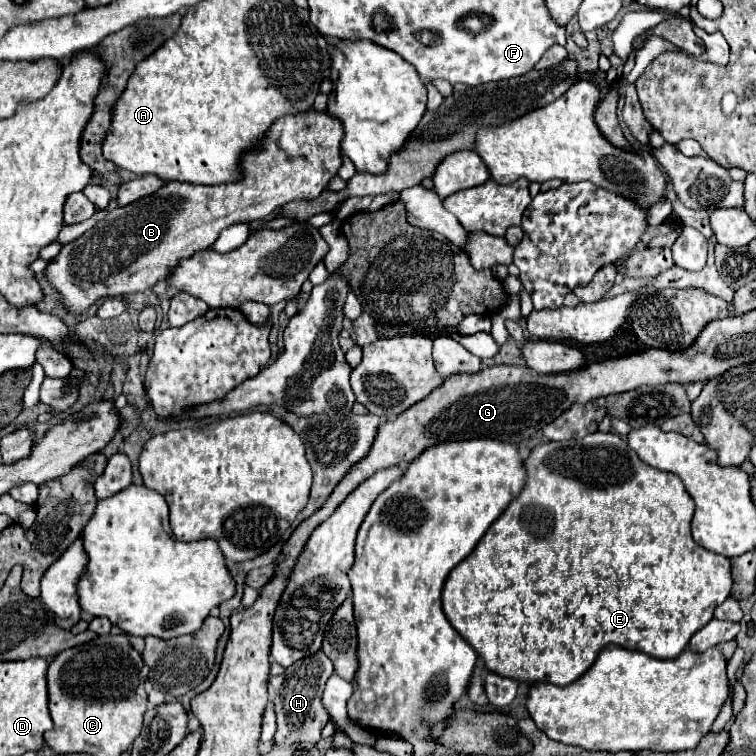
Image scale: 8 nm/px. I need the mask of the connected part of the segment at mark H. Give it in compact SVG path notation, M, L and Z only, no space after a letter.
M319 650L313 656L307 656L289 668L281 676L271 678L271 686L275 688L275 714L279 722L279 730L275 734L275 744L291 746L291 744L317 744L321 740L321 730L329 722L329 716L321 704L321 694L327 678L333 674L331 660Z

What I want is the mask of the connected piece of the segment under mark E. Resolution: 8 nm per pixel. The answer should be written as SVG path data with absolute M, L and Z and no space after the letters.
M593 432L589 436L597 436L597 438L545 442L545 444L537 444L531 450L529 458L523 462L527 480L521 494L491 524L491 528L485 532L477 548L451 570L443 586L443 610L447 610L447 618L451 620L451 626L475 648L475 652L485 660L485 666L489 670L501 676L509 676L517 682L527 682L527 684L549 682L557 686L567 686L575 682L597 660L599 652L607 644L625 646L629 650L641 650L659 660L675 658L679 652L687 648L689 638L713 618L715 606L719 606L719 602L725 602L725 598L729 598L733 590L731 560L697 546L691 536L689 524L691 524L695 504L687 494L687 490L683 488L683 482L675 474L655 470L645 462L641 462L637 454L627 446L627 442L623 438L617 438L617 434Z

